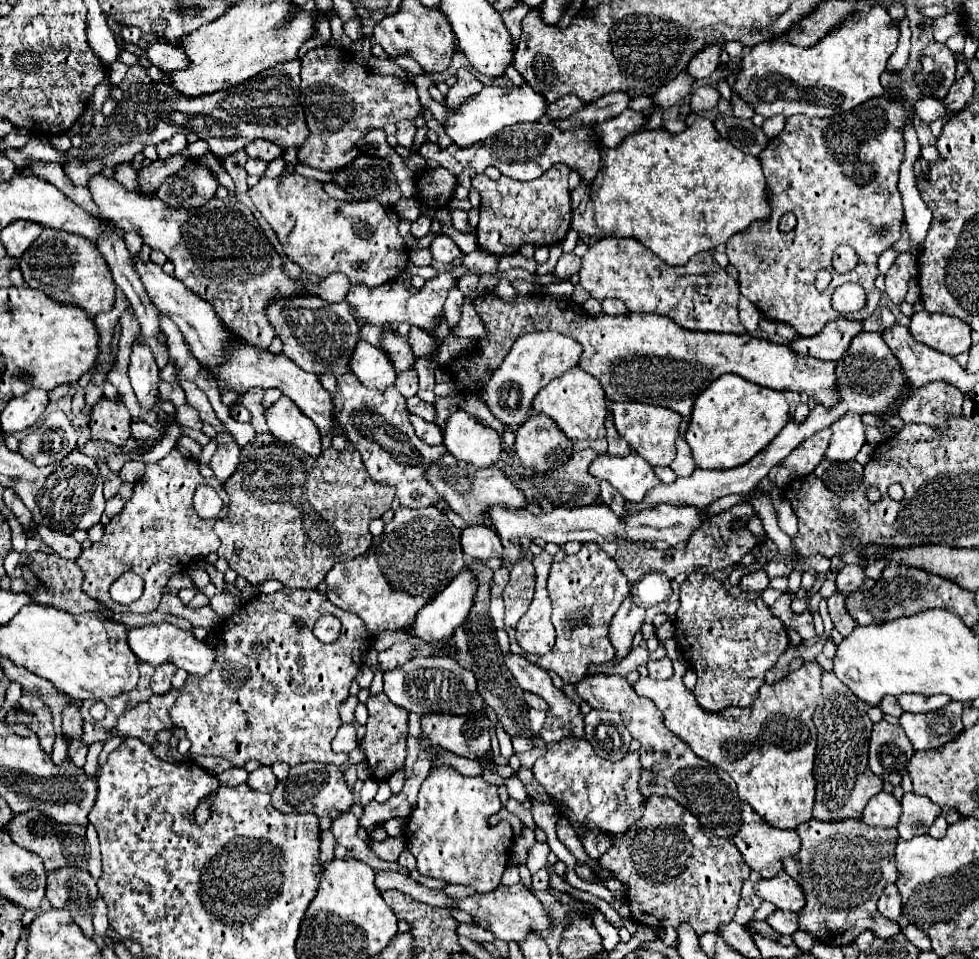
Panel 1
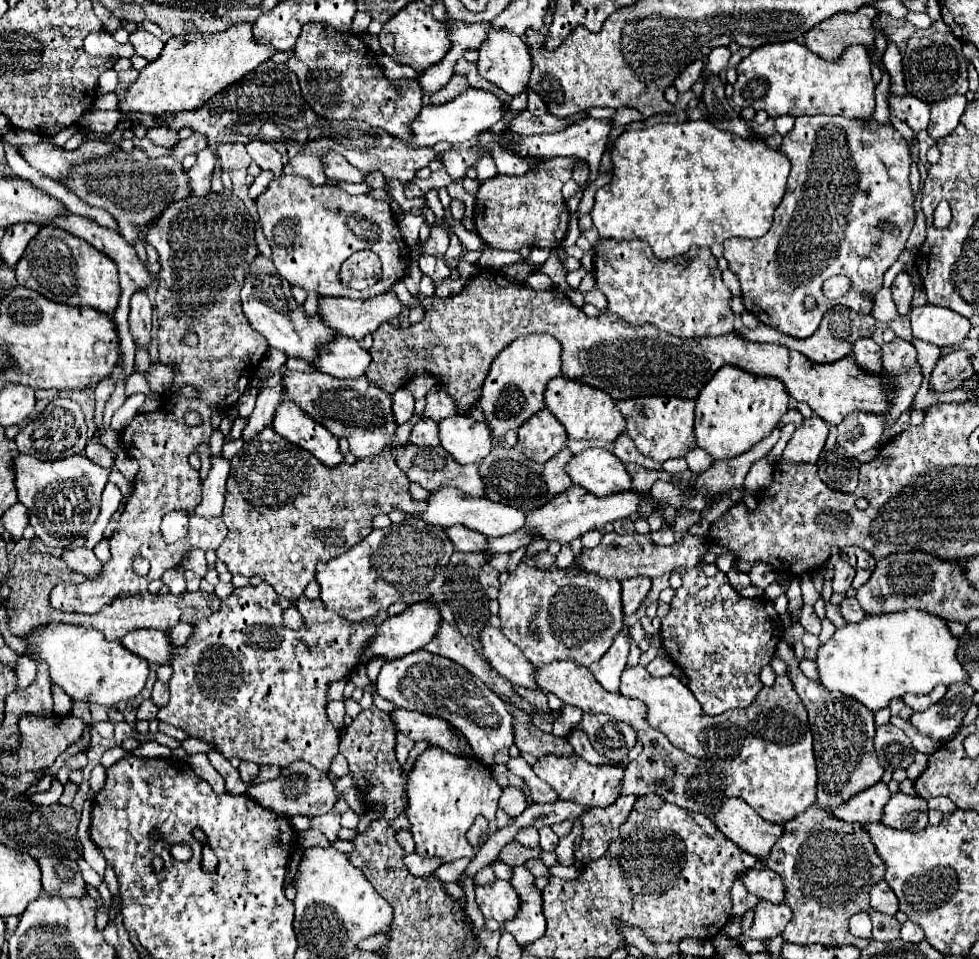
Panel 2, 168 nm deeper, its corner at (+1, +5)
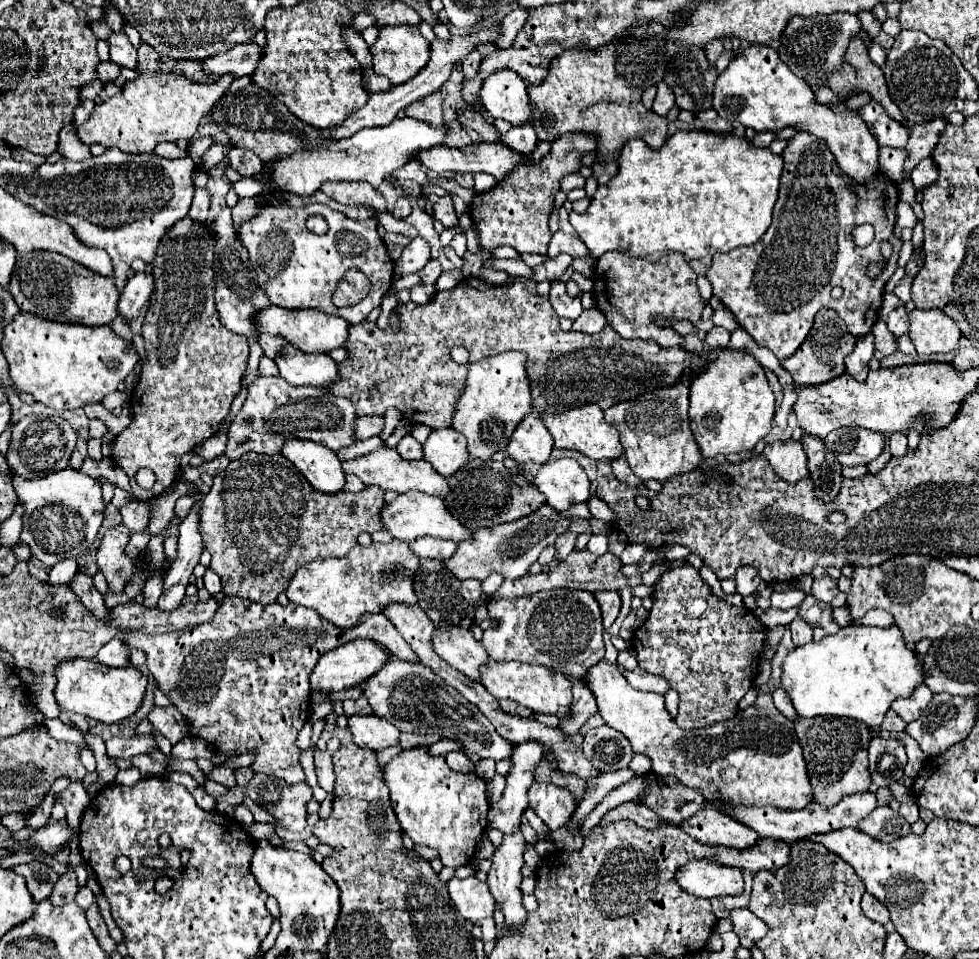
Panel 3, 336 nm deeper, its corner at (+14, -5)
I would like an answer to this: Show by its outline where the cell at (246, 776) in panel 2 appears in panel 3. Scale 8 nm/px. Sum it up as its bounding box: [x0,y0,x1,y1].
[208,766,236,788]

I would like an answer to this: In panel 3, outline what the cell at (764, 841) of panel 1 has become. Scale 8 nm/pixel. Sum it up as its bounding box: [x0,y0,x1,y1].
[680,808,758,850]

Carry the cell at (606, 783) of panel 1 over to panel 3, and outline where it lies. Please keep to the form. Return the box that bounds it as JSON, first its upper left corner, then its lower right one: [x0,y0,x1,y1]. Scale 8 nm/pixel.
[528,782,576,830]

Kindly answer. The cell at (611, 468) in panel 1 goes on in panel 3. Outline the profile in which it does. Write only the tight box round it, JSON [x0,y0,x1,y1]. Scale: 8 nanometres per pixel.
[534,458,590,512]

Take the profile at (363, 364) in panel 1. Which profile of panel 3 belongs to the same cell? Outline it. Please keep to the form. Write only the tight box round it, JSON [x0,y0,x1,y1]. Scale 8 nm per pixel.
[274,344,338,386]

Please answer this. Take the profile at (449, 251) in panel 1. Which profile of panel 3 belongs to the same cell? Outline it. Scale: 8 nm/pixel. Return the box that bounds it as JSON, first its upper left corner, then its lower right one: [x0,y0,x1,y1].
[396,238,430,274]

